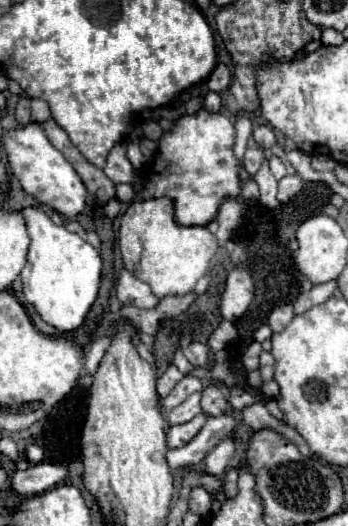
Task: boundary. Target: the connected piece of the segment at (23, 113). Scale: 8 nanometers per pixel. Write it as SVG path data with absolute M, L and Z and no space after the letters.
M22 94L16 104L16 120L18 120L18 124L30 122L30 98L26 94Z

